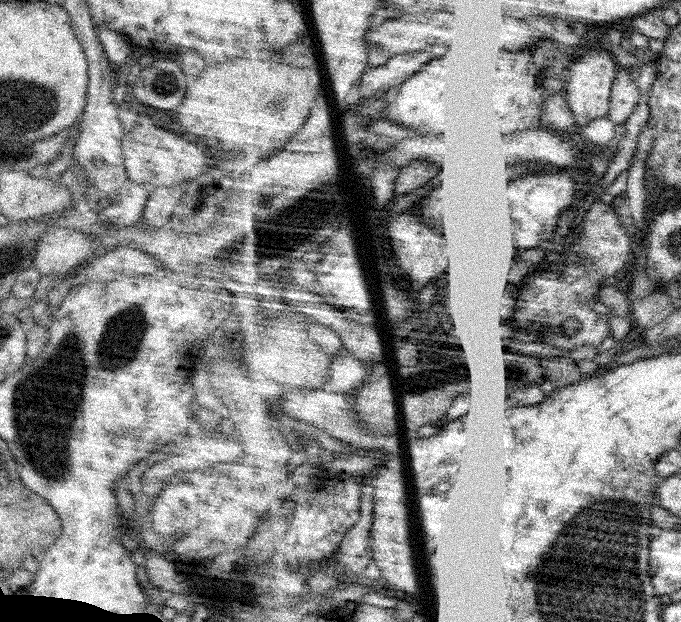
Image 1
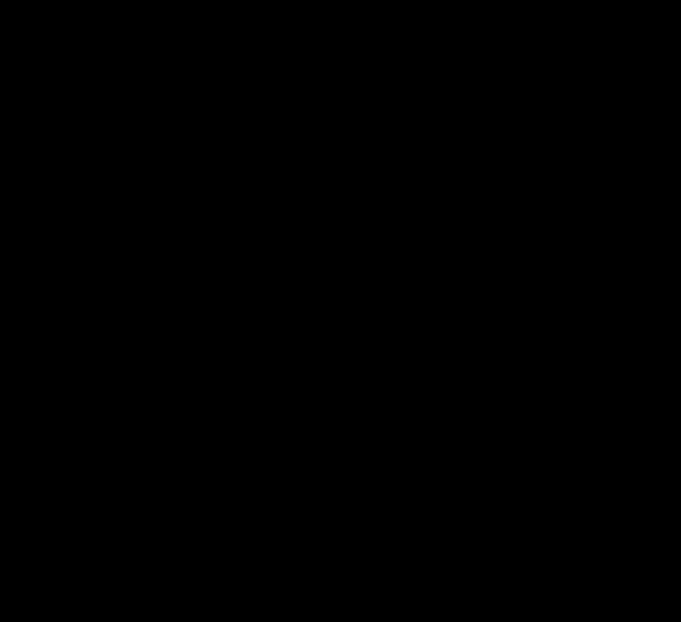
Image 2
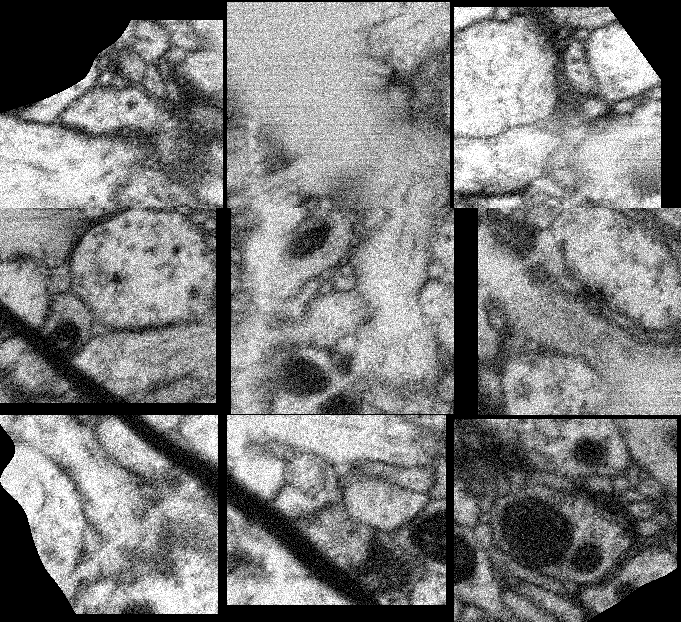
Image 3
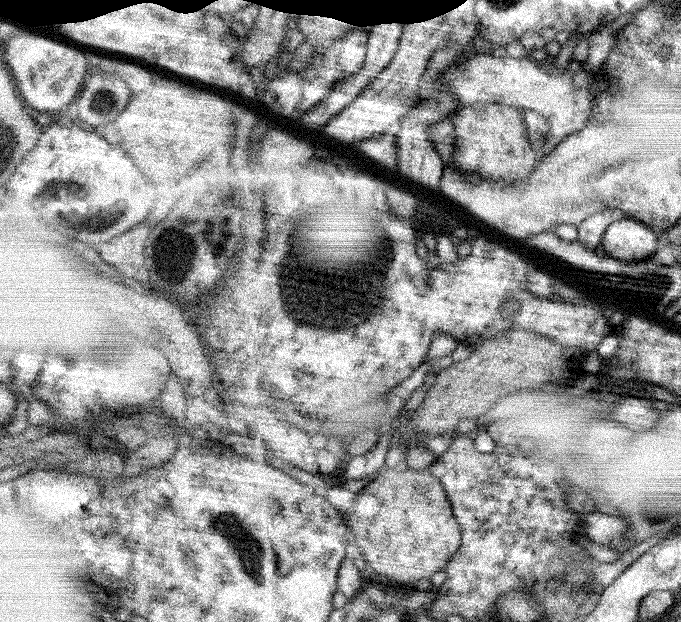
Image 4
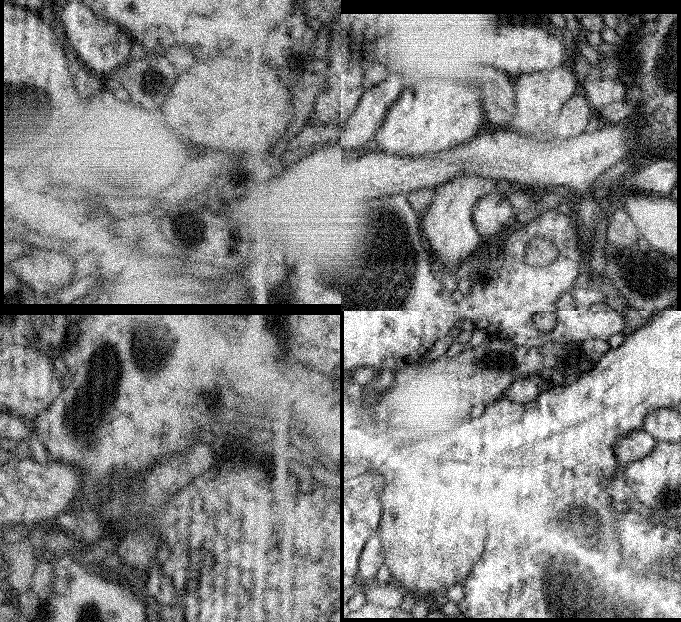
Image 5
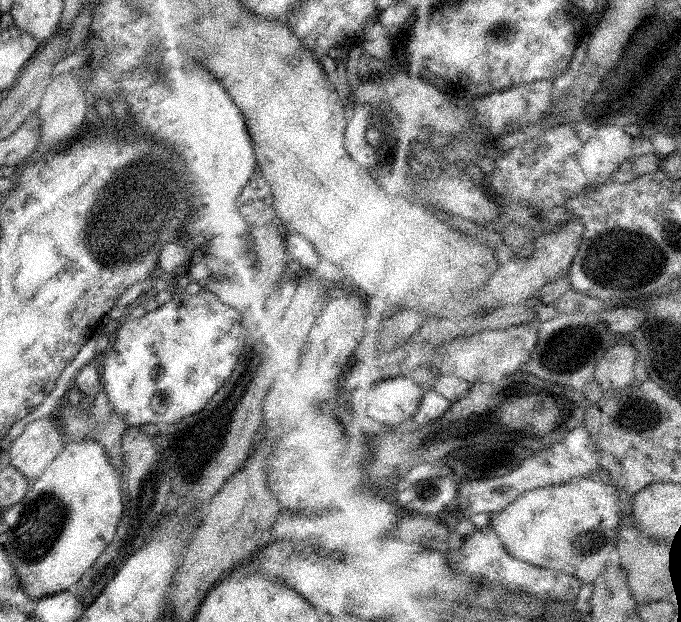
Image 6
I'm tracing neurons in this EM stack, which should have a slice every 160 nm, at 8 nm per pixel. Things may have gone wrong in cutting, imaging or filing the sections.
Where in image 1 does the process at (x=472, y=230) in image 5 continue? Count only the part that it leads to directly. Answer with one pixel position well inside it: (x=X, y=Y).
(x=424, y=254)

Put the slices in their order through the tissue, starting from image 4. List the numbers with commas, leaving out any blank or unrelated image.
4, 5, 1, 3, 6

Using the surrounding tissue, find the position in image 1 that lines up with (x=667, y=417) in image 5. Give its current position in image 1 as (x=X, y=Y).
(x=680, y=432)

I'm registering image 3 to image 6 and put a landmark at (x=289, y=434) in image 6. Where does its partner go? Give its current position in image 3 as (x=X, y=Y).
(x=169, y=421)

